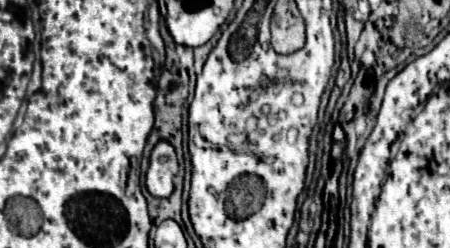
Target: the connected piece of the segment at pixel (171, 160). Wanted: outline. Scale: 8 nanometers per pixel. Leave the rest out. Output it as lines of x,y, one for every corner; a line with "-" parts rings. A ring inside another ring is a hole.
158,140
150,154
150,166
146,172
146,188
154,198
168,198
174,190
174,176
178,172
178,160
168,140

